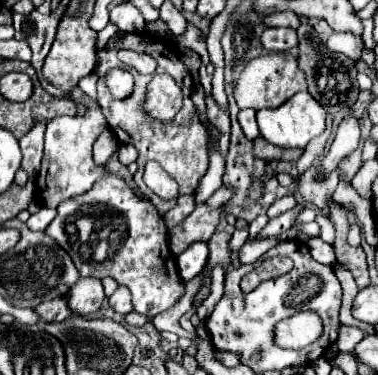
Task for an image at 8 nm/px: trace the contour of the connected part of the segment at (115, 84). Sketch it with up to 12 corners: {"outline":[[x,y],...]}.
{"outline":[[112,69],[106,85],[116,99],[128,95],[124,87],[134,87],[130,71]]}

